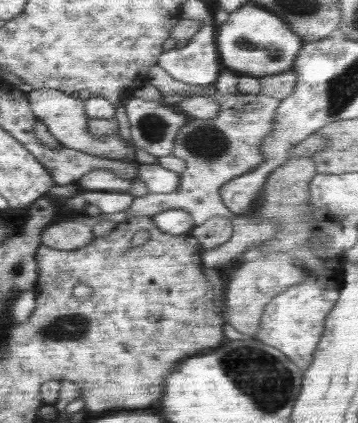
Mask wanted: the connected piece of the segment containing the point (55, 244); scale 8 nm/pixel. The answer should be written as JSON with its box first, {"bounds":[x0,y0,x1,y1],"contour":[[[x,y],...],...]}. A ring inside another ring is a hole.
{"bounds":[40,221,93,251],"contour":[[[64,221],[53,223],[42,231],[40,244],[62,251],[75,251],[88,245],[93,237],[93,227],[89,221]]]}

